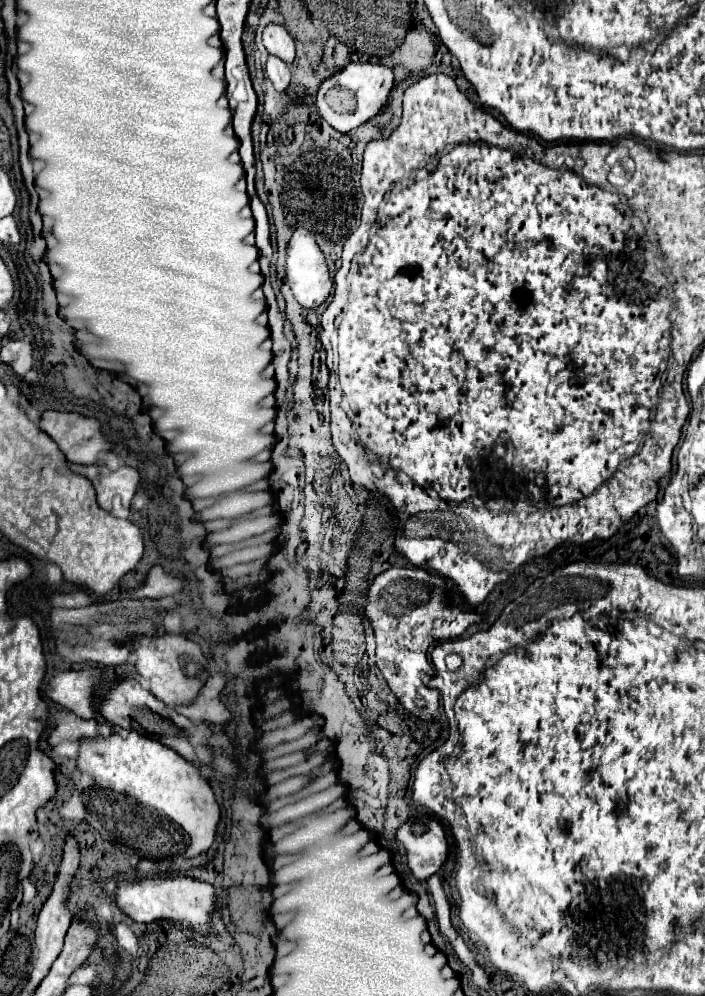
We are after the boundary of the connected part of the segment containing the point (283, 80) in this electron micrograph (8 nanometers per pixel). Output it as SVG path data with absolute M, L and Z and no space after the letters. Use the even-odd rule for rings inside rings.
M270 54L268 62L266 62L266 76L272 80L276 90L286 90L292 74L290 74L290 66L284 64L284 60Z

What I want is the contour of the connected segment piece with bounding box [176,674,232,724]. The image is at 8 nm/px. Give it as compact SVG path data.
M214 674L212 678L208 678L208 682L202 688L196 702L192 702L190 706L176 708L176 712L184 714L186 718L190 718L194 722L196 720L208 720L208 722L214 722L214 724L230 722L232 714L220 698L224 686L226 686L226 676L224 674Z

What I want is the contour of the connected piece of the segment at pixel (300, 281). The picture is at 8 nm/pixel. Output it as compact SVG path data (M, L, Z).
M306 228L294 230L294 234L288 242L288 248L286 248L286 278L288 278L288 284L290 284L296 300L304 308L320 306L332 290L332 278L330 278L328 266L324 262L324 256L322 256L322 252L316 244L314 234L310 234Z

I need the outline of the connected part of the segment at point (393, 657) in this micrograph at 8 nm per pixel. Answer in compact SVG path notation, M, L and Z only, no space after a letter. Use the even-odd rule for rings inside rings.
M390 568L378 574L368 588L366 620L370 622L376 638L376 665L386 678L390 690L398 702L412 714L430 720L436 714L440 694L428 688L428 680L434 676L434 666L428 660L430 644L458 638L460 628L468 628L482 618L474 612L444 606L446 580L432 576L422 568ZM416 700L424 700L424 708L416 706Z

